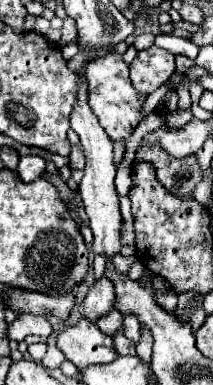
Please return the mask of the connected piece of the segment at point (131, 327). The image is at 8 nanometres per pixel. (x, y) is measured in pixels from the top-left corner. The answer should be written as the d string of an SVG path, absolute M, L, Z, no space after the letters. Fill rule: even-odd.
M125 316L123 334L125 334L129 340L133 340L135 344L139 342L139 322L135 320L135 316Z

